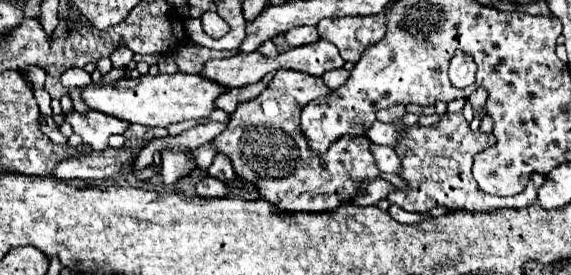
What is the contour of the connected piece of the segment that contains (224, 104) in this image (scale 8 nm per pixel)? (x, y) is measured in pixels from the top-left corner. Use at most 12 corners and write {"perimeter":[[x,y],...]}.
{"perimeter":[[264,82],[226,90],[216,98],[216,108],[234,114],[240,102],[254,100]]}

